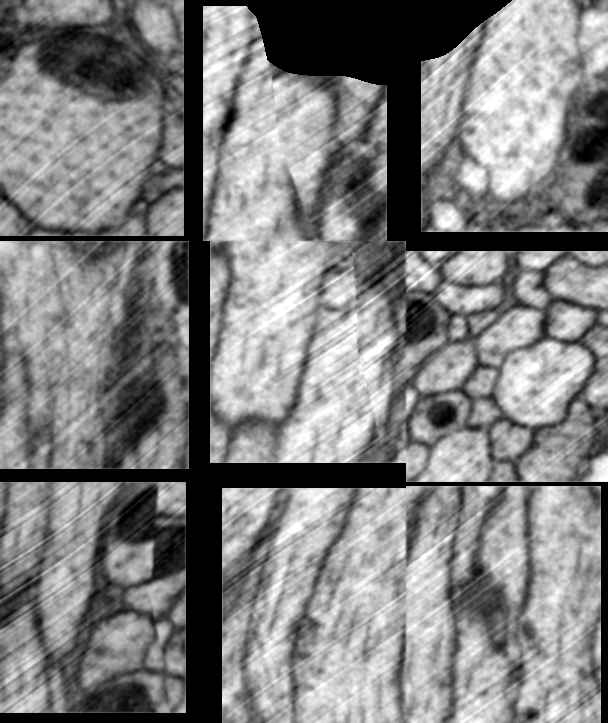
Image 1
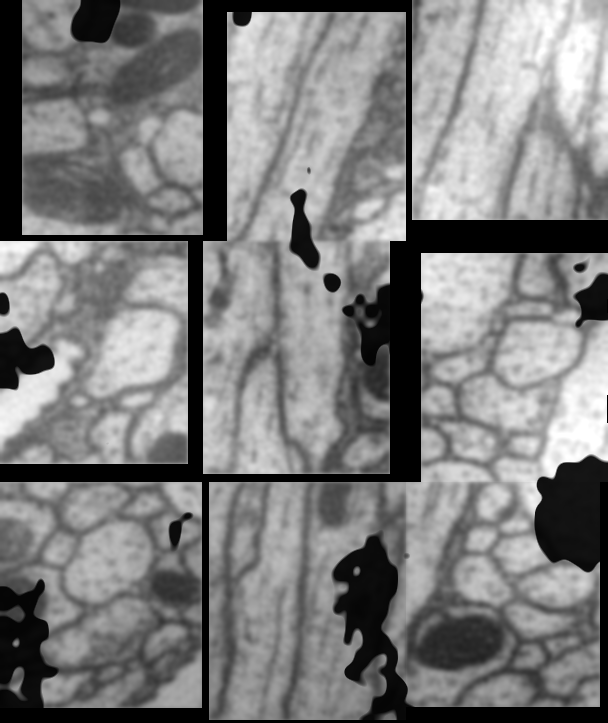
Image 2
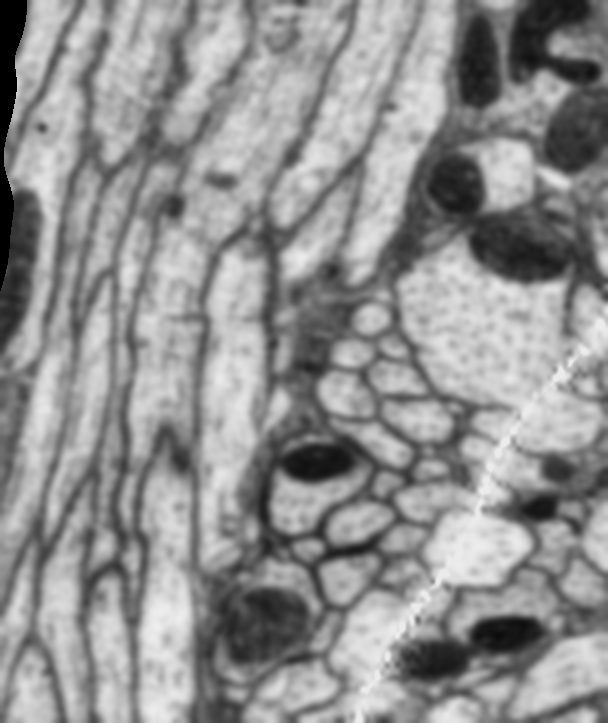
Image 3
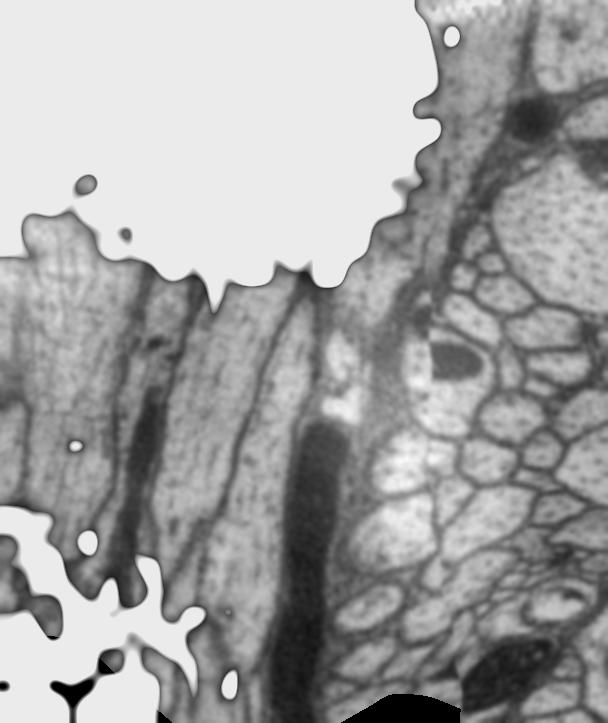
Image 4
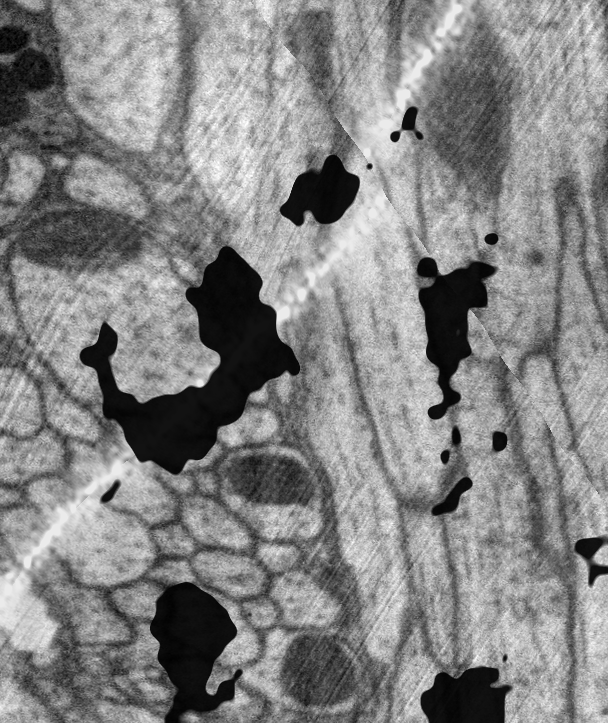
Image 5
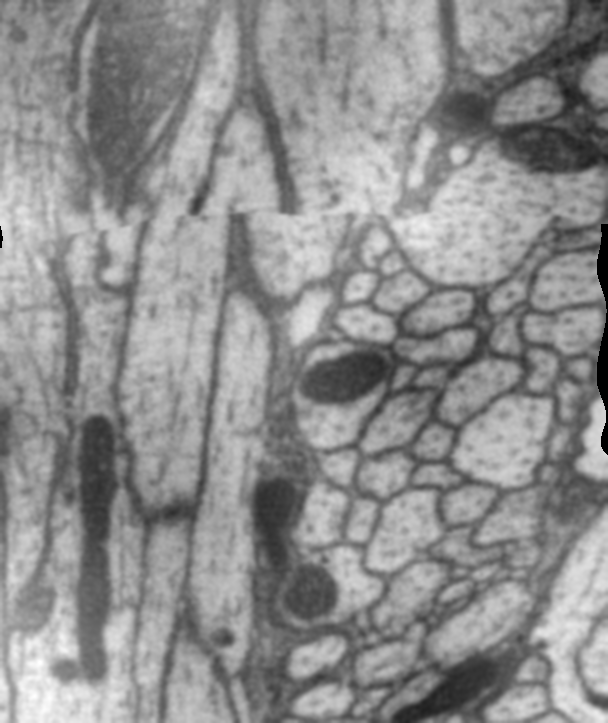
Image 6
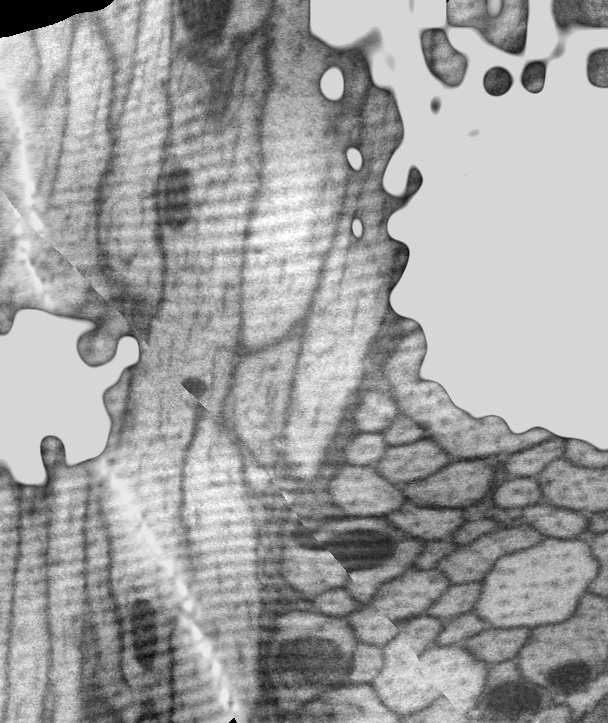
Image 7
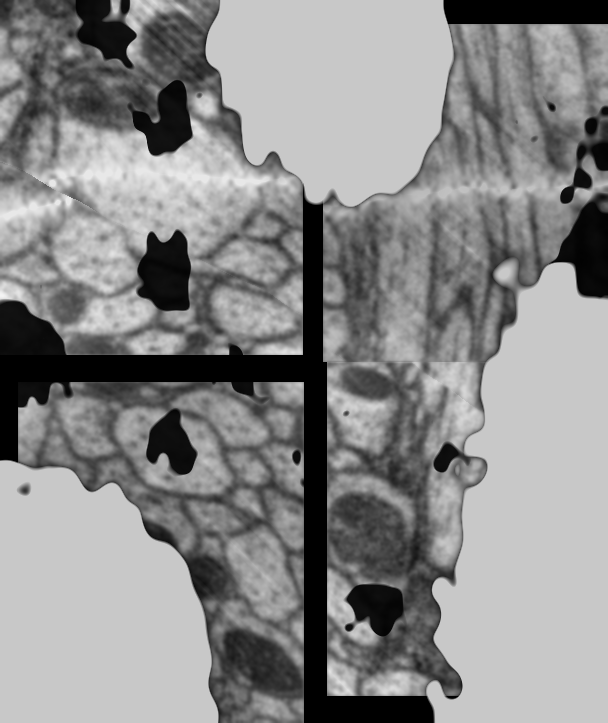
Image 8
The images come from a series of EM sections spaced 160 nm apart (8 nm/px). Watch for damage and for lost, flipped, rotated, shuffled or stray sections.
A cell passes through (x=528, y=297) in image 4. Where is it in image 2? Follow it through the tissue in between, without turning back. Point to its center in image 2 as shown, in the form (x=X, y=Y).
(x=519, y=555)

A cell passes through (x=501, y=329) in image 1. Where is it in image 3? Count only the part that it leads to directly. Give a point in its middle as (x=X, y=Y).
(x=420, y=503)

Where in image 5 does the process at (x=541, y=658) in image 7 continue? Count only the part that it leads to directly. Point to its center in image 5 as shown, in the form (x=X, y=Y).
(x=94, y=620)

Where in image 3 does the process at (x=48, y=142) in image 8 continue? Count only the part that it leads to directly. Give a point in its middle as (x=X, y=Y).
(x=589, y=315)

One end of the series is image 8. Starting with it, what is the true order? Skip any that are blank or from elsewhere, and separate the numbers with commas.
8, 3, 7, 2, 1, 5, 6, 4

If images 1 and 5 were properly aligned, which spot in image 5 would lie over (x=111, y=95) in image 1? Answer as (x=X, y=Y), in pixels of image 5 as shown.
(x=74, y=267)

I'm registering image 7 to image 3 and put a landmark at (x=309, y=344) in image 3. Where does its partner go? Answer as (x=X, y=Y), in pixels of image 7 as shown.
(x=301, y=442)

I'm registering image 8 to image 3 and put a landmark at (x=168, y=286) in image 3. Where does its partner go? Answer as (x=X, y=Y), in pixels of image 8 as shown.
(x=466, y=232)

